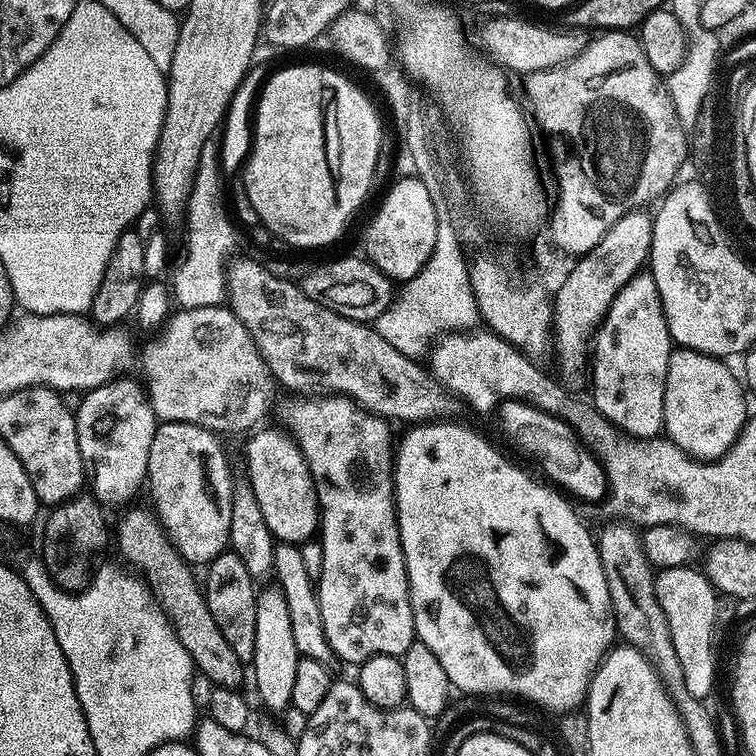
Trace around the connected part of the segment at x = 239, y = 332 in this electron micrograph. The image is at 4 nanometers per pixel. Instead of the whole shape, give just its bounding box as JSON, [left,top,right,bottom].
[144,304,274,434]

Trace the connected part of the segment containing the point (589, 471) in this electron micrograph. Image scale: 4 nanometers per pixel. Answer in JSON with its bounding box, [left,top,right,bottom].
[497,400,608,502]

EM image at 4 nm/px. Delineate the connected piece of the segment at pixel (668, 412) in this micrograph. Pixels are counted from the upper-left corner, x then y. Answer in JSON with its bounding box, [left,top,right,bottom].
[664,347,746,460]

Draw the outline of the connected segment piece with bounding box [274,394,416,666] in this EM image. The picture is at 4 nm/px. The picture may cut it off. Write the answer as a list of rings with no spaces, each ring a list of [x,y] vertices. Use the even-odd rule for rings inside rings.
[[[300,394],[290,398],[294,400],[284,400],[280,405],[277,403],[274,416],[276,412],[277,418],[285,424],[283,427],[287,434],[296,441],[306,458],[320,503],[318,532],[324,549],[318,595],[326,638],[336,657],[353,666],[363,664],[371,656],[402,658],[416,640],[416,627],[408,597],[408,571],[396,521],[393,425],[387,419],[361,408],[345,395],[316,394],[311,397],[313,400],[307,398],[307,395]]]

